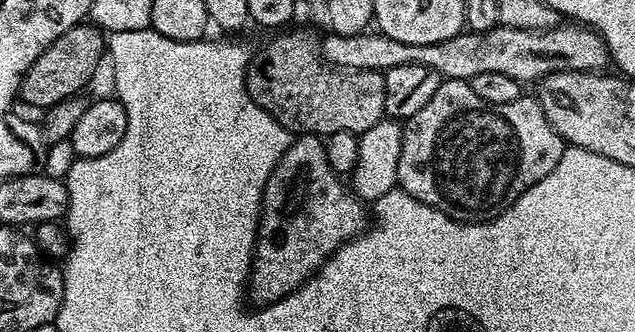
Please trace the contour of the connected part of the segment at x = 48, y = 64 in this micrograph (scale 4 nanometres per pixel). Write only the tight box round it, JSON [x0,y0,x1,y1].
[18,24,104,108]

